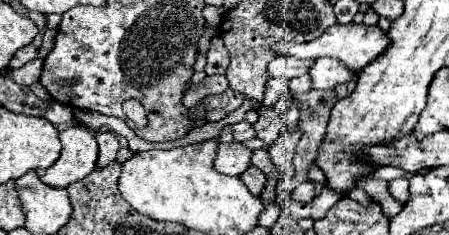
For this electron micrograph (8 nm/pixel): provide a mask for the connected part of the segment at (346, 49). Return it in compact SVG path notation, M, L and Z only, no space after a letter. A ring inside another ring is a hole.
M334 24L320 38L316 38L312 42L304 42L304 44L280 42L274 48L278 50L278 54L290 54L290 56L296 56L296 58L322 58L322 56L330 56L330 58L342 60L350 68L362 70L366 64L370 64L380 54L384 54L386 48L388 48L388 44L390 44L390 40L388 40L386 32L382 32L378 26L366 26L366 24Z

